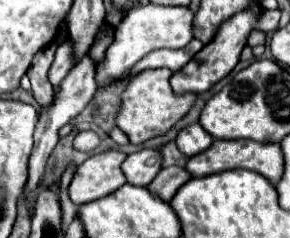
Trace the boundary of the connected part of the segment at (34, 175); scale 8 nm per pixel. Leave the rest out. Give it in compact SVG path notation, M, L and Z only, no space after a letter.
M85 56L75 68L71 68L71 72L65 76L65 80L61 82L59 90L53 94L53 102L49 108L43 108L39 114L39 124L35 128L35 148L29 160L29 182L27 182L27 190L37 190L37 186L41 184L41 176L47 164L49 154L53 152L57 138L59 138L59 128L65 126L69 120L73 120L75 116L81 114L81 110L91 102L91 98L97 92L97 82L95 82L95 64L91 62L89 56Z

